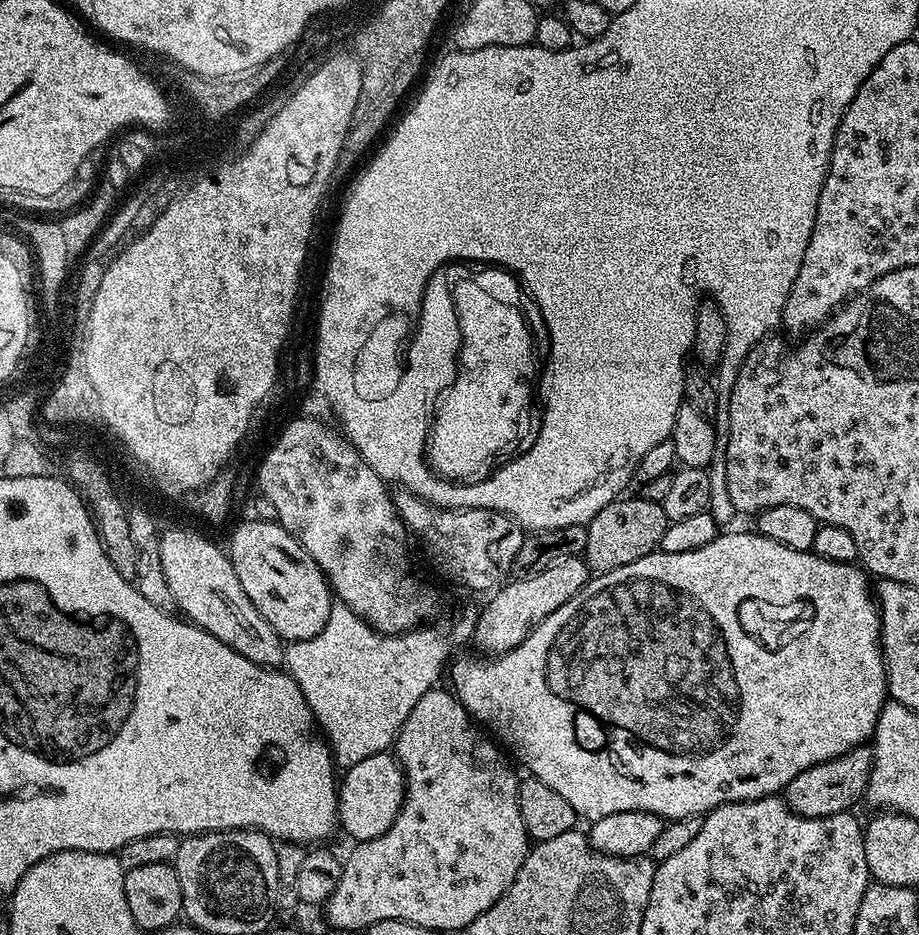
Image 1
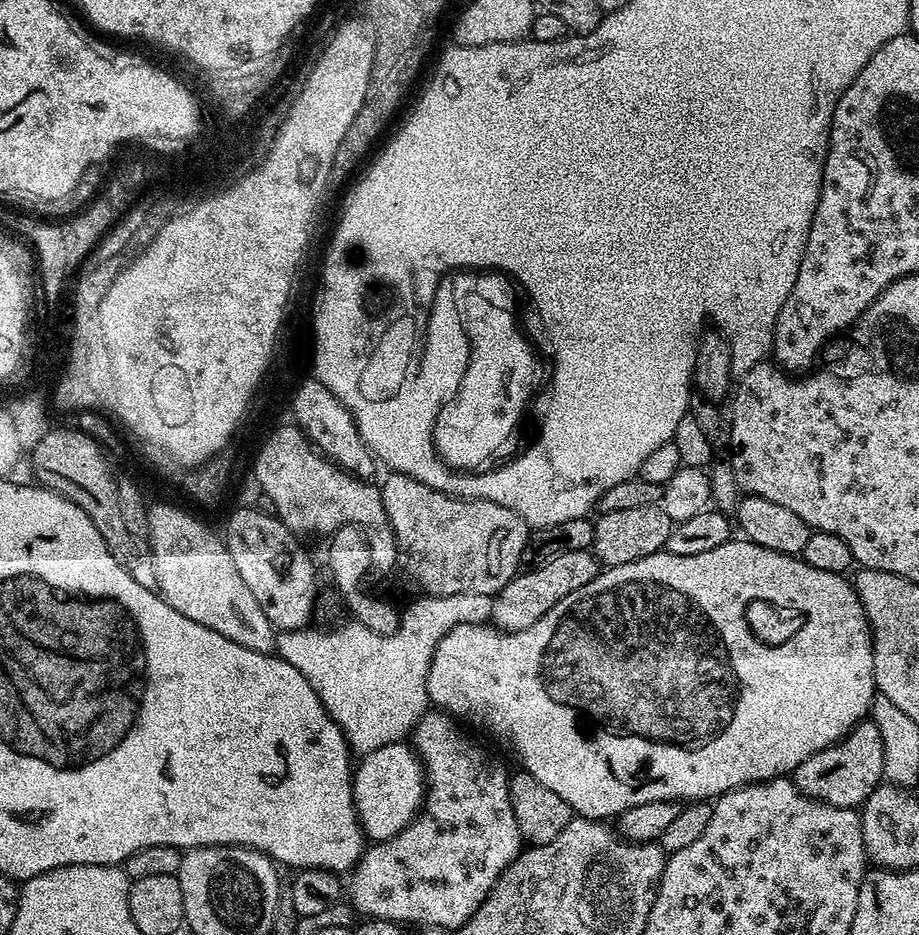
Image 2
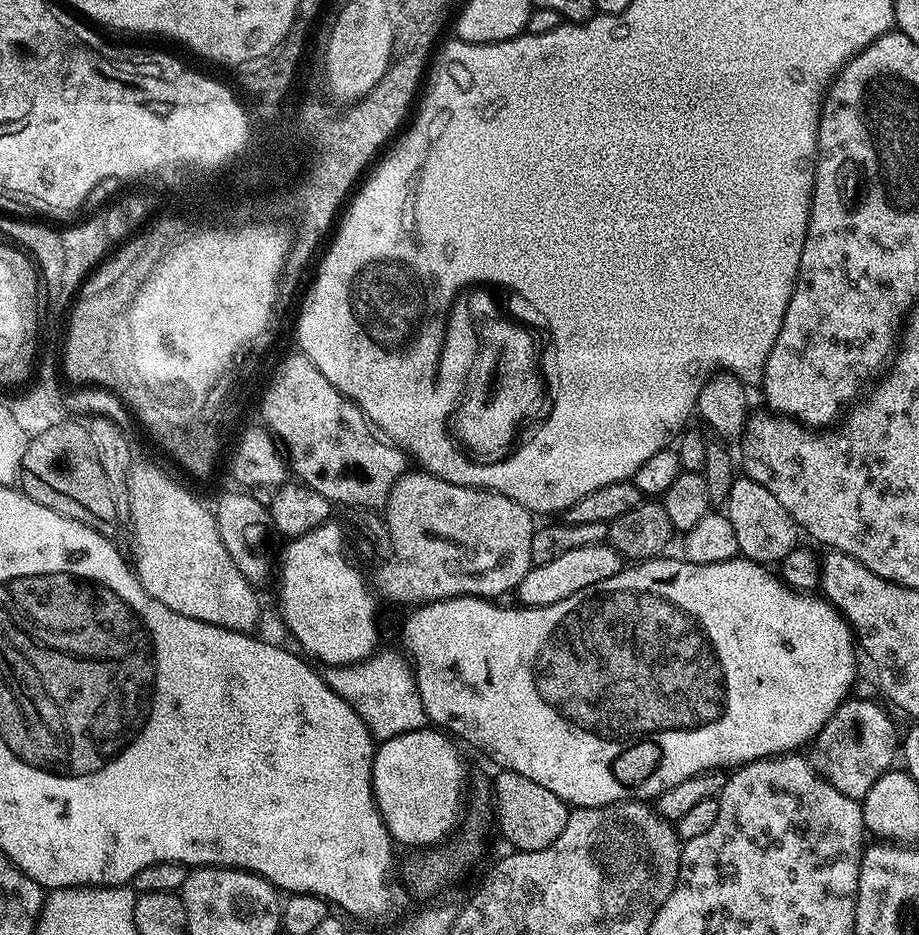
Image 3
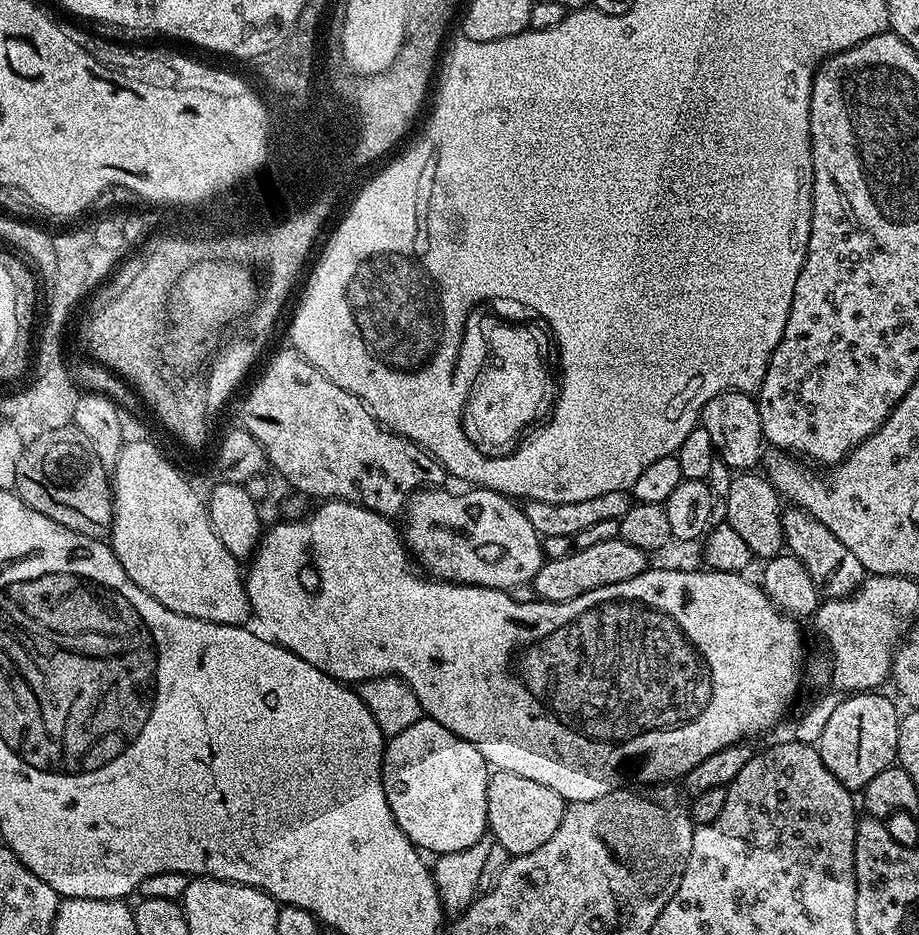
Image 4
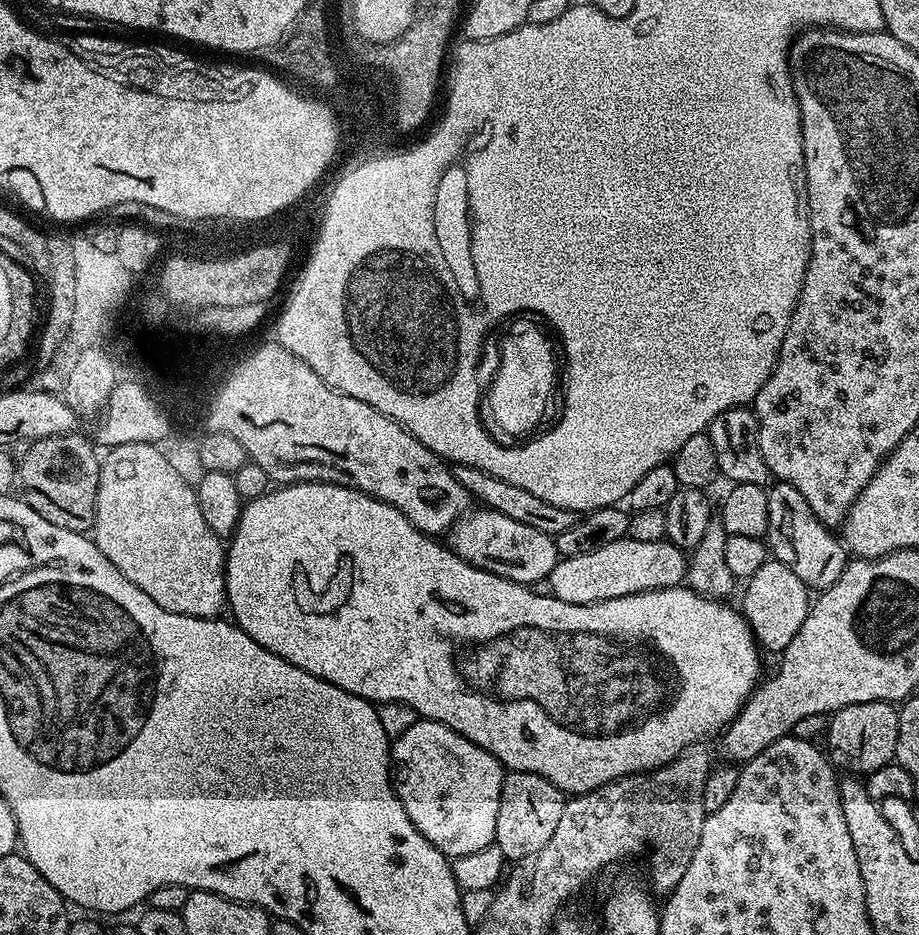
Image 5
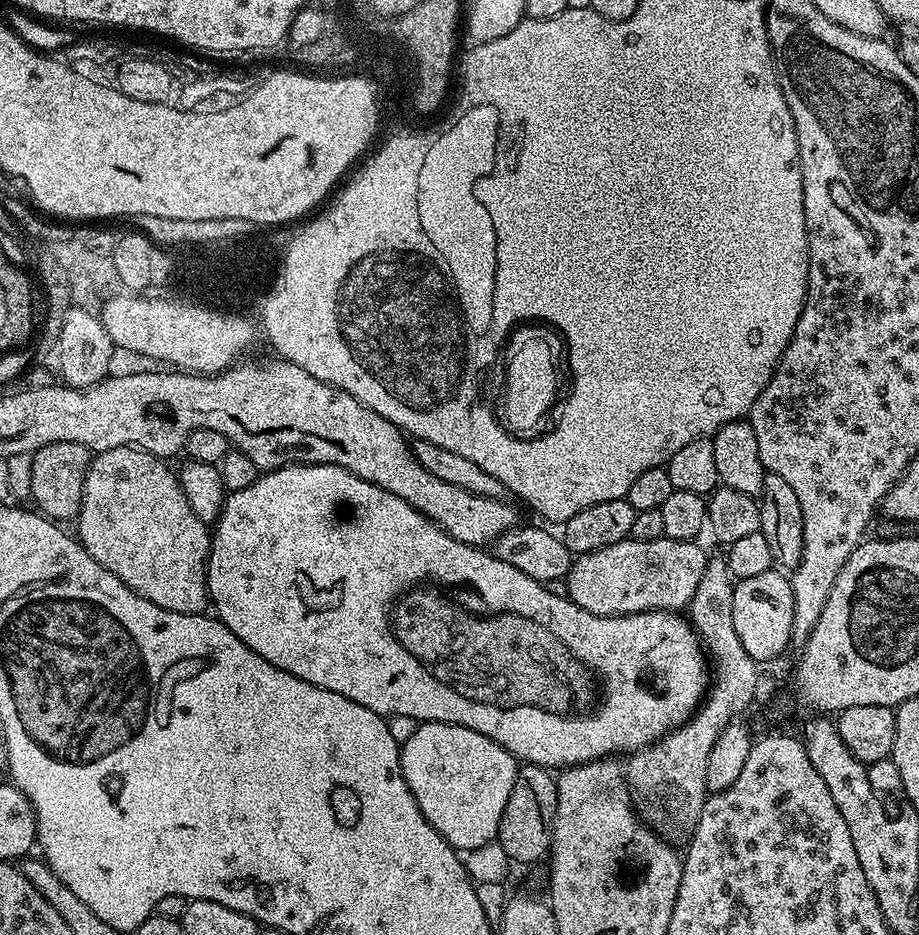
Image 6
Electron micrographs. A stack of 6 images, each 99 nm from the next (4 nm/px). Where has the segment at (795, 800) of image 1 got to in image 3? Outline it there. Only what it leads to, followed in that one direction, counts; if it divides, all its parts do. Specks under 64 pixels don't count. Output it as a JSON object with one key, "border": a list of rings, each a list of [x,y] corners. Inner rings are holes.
{"border":[[[849,698],[811,741],[811,748],[810,763],[816,773],[828,780],[834,790],[842,790],[842,794],[863,801],[870,786],[893,767],[892,759],[898,756],[898,732],[896,736],[891,718],[874,701]]]}

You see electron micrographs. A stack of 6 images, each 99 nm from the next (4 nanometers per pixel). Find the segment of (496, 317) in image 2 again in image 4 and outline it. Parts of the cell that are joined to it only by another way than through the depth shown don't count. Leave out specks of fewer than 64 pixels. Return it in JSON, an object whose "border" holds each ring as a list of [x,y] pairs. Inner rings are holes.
{"border":[[[488,324],[486,331],[488,334],[488,362],[484,365],[482,371],[478,374],[478,378],[472,383],[472,387],[464,401],[464,419],[462,421],[464,425],[464,433],[466,438],[470,438],[470,442],[474,442],[476,448],[481,448],[485,454],[489,456],[503,456],[511,453],[513,449],[517,447],[518,441],[525,435],[524,428],[528,428],[535,422],[539,416],[547,417],[550,409],[554,404],[554,397],[558,392],[558,384],[554,379],[554,372],[548,369],[548,344],[550,348],[550,336],[543,327],[531,328],[528,324]]]}

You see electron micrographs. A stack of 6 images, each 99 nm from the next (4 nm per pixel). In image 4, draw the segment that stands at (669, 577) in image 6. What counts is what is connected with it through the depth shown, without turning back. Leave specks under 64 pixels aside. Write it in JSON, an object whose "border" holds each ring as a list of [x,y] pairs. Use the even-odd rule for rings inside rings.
{"border":[[[622,539],[598,542],[598,546],[577,548],[562,558],[545,559],[538,574],[530,581],[536,587],[535,595],[541,600],[549,600],[557,604],[570,598],[578,598],[590,590],[598,590],[598,586],[614,586],[614,582],[626,582],[626,578],[634,578],[650,567],[649,553],[638,550],[638,546],[630,546]]]}

